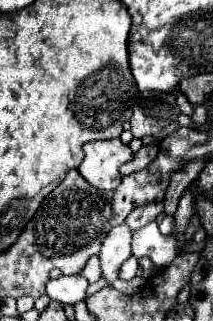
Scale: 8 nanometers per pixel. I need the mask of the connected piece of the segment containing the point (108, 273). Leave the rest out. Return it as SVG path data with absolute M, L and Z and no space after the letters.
M120 224L110 228L106 238L102 240L102 250L100 250L102 276L110 284L118 278L124 260L130 258L130 238L132 238L132 230L126 224Z

